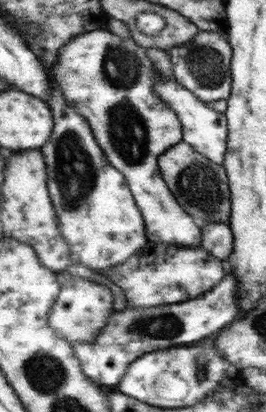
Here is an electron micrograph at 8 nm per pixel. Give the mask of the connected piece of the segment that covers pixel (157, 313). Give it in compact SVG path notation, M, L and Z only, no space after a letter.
M208 222L203 230L202 247L211 254L223 260L226 276L208 293L182 303L160 305L158 307L136 307L126 299L126 306L120 312L113 312L111 322L99 333L94 344L74 343L76 355L88 377L102 385L118 385L127 373L128 365L138 357L150 351L158 351L158 347L174 347L184 343L194 343L211 337L212 333L220 331L239 314L237 305L237 288L235 277L230 271L228 256L232 253L233 235L226 223Z

